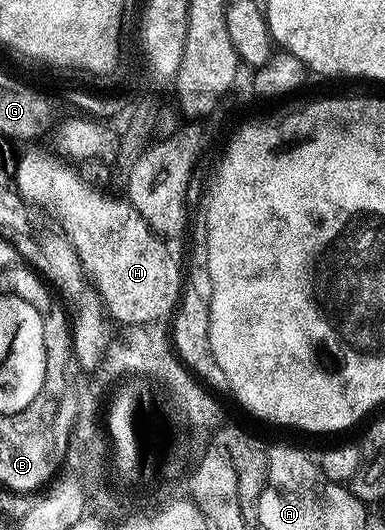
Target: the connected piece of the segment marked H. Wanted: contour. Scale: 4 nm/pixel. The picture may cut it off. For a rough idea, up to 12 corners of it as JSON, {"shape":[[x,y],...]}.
{"shape":[[19,159],[121,326],[161,322],[183,270],[129,200],[77,168]]}

